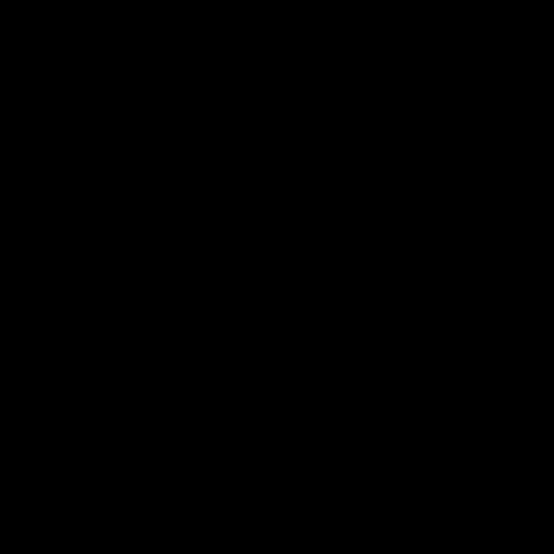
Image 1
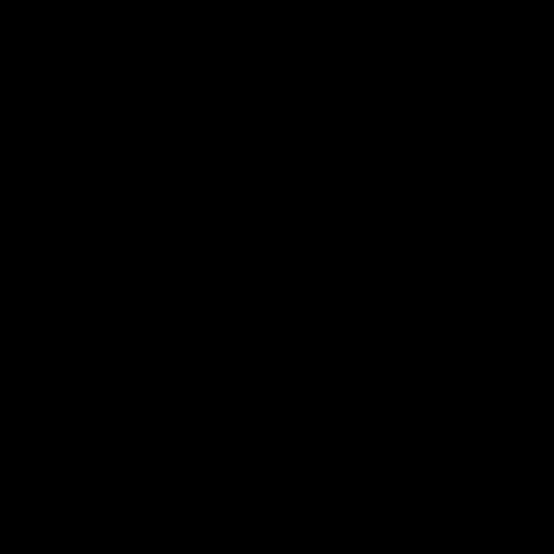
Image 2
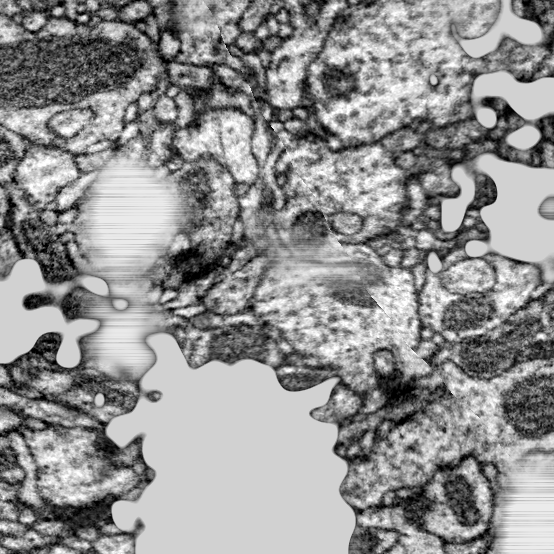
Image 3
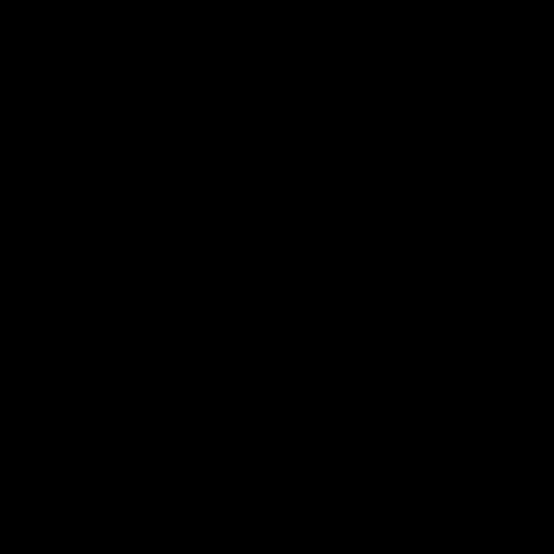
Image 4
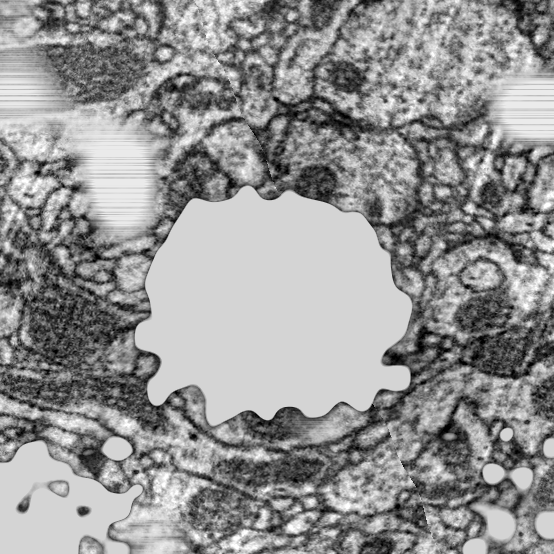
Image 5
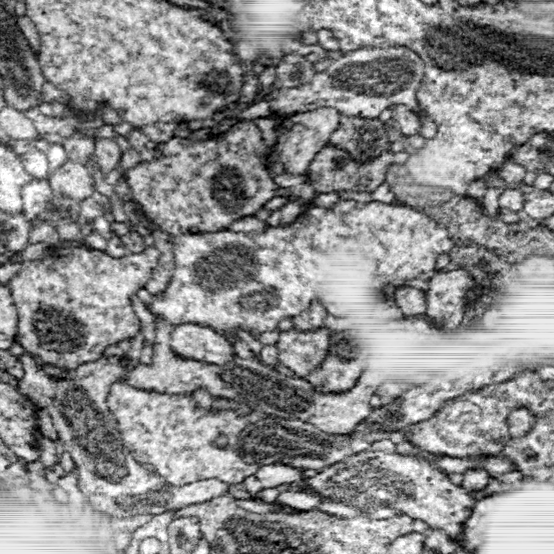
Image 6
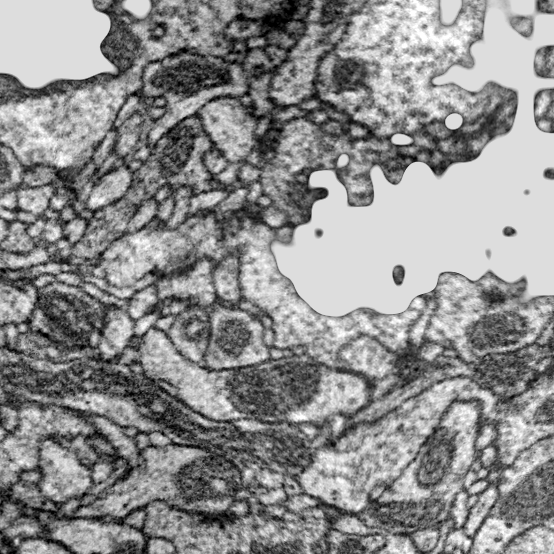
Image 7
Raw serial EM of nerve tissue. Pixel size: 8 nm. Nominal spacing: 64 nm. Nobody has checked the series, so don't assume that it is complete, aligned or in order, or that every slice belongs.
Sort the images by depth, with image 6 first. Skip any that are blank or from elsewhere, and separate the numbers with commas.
6, 7, 5, 3

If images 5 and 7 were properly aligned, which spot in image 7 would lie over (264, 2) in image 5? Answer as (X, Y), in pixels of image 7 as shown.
(269, 2)

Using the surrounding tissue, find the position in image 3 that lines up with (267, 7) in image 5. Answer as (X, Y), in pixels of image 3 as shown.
(260, 5)

